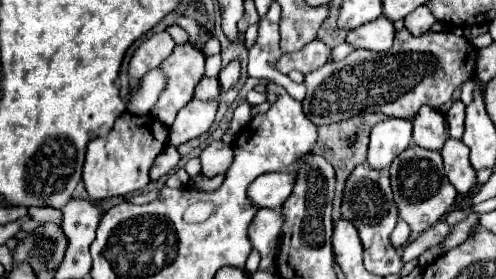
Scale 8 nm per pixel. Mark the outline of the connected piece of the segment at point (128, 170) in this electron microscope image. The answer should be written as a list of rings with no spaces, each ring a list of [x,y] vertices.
[[[124,112],[116,122],[114,128],[100,138],[88,142],[86,162],[82,180],[86,184],[86,192],[94,200],[104,200],[110,196],[124,196],[132,194],[134,190],[144,190],[150,184],[150,168],[156,156],[168,144],[168,128],[152,114],[130,114]]]

